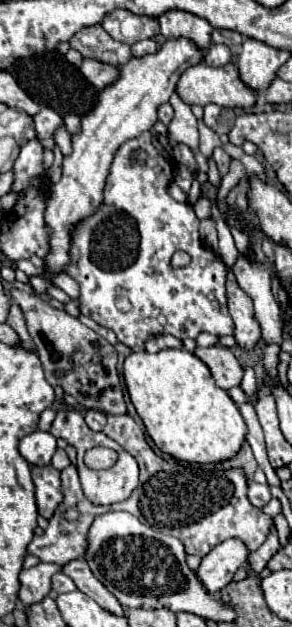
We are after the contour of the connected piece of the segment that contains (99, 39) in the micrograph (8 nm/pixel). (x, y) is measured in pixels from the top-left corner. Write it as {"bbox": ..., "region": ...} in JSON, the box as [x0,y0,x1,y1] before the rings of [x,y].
{"bbox":[70,24,132,66],"region":[[[100,24],[82,28],[70,38],[70,46],[78,50],[84,58],[96,58],[108,64],[122,66],[132,58],[130,46],[114,40]]]}

